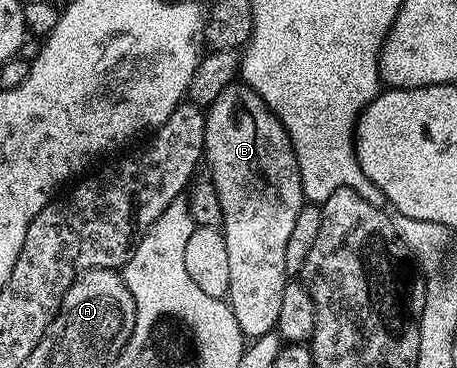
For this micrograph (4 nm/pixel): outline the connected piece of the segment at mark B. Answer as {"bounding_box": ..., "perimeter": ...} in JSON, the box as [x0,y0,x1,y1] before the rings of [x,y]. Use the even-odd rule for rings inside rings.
{"bounding_box":[203,85,303,341],"perimeter":[[[230,85],[219,92],[205,111],[203,159],[206,164],[209,162],[208,178],[219,193],[219,205],[223,205],[220,230],[225,232],[227,265],[231,268],[227,302],[246,340],[252,341],[276,328],[279,308],[283,305],[283,289],[287,282],[283,249],[287,245],[287,237],[291,237],[291,229],[295,229],[295,217],[299,217],[303,206],[297,158],[285,126],[269,104],[250,87]]]}

